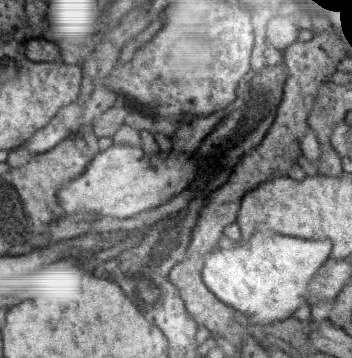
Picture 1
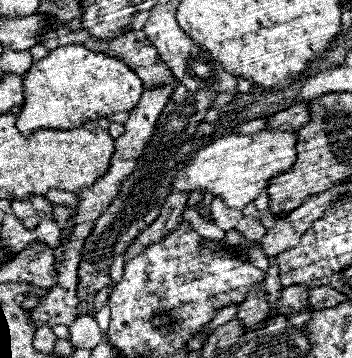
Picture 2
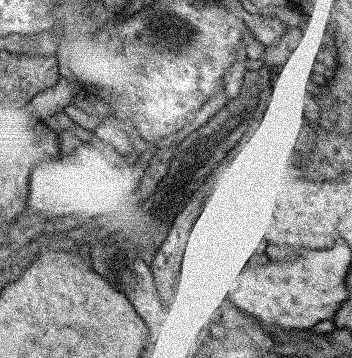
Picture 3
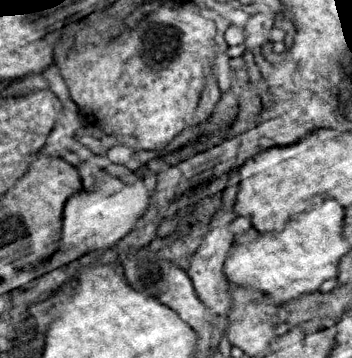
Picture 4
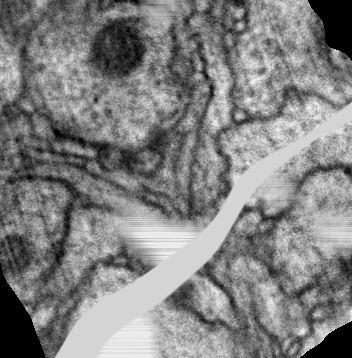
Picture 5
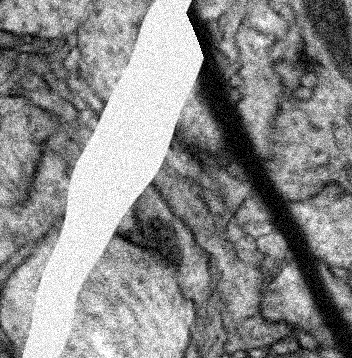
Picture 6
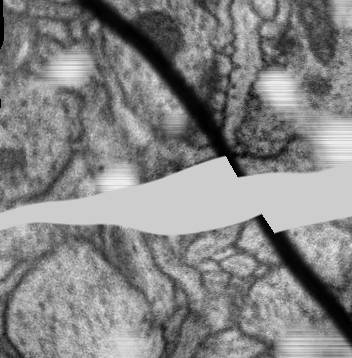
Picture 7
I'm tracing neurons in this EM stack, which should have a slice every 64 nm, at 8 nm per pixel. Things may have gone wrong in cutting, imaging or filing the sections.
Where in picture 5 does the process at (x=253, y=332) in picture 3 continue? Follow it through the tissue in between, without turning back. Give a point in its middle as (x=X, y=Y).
(x=271, y=301)

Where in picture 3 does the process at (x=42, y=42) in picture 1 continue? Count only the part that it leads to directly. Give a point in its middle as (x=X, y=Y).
(x=15, y=44)

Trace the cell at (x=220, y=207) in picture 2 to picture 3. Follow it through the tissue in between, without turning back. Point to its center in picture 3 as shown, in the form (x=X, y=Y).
(x=111, y=135)

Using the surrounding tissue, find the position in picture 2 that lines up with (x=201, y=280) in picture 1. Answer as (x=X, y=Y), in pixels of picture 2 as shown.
(x=144, y=80)

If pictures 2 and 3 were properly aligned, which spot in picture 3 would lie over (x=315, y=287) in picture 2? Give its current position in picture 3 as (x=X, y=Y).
(x=25, y=53)

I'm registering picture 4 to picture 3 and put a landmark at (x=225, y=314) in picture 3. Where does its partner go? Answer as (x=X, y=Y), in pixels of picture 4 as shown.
(x=235, y=296)

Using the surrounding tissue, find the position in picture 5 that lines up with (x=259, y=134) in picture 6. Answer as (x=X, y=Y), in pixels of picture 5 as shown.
(x=221, y=71)

